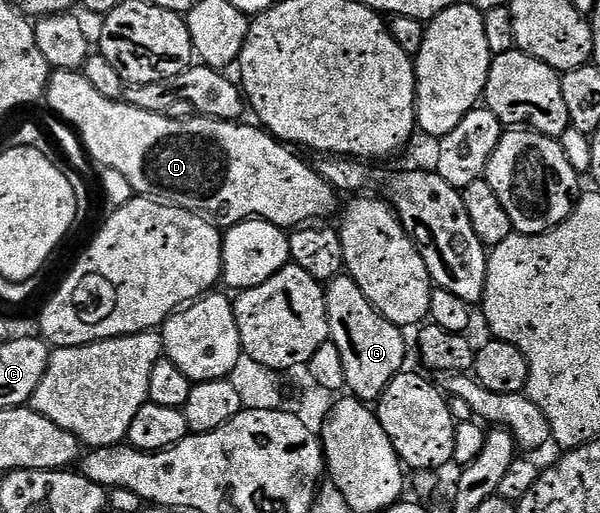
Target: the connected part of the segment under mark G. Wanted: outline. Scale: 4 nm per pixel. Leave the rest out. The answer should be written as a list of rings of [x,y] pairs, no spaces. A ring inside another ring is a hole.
[[[343,274],[329,285],[328,303],[331,321],[342,327],[333,333],[332,340],[344,358],[349,391],[363,402],[380,399],[410,360],[407,333],[380,315],[349,275]]]

